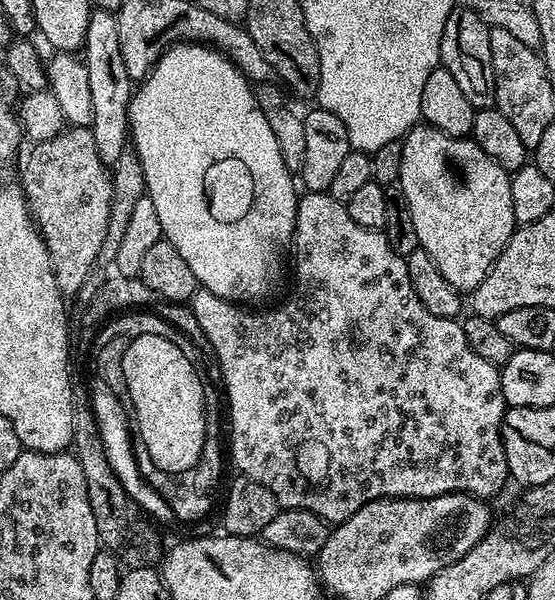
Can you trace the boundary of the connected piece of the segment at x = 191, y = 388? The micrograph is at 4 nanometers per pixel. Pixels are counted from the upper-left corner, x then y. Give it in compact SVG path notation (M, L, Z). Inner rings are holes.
M140 335L127 340L124 351L124 383L128 383L129 408L136 426L136 437L148 451L148 459L165 473L183 473L200 459L206 438L206 389L196 366L190 362L191 354L164 335Z

